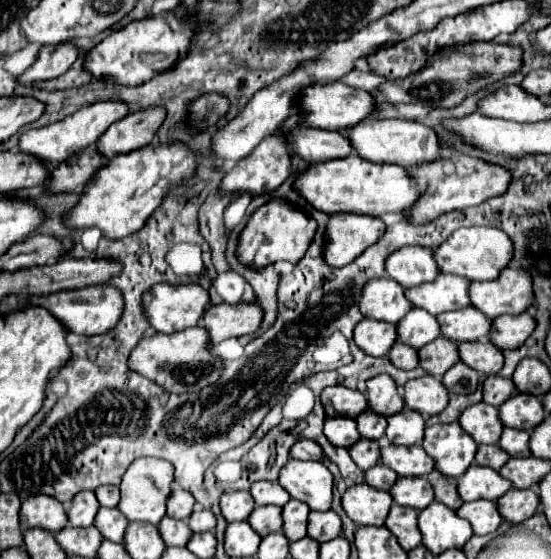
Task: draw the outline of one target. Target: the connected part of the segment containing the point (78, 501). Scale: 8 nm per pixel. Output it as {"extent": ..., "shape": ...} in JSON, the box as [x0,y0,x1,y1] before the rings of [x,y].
{"extent":[67,490,99,526],"shape":[[[81,490],[73,496],[71,508],[67,512],[69,524],[71,526],[81,526],[81,524],[93,524],[95,512],[99,510],[99,502],[91,490]]]}

